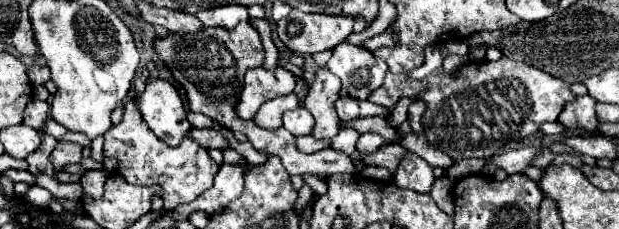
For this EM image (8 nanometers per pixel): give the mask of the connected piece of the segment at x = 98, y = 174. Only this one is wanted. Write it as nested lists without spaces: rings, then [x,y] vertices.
[[[88,170],[81,178],[83,194],[85,196],[101,196],[103,194],[103,184],[107,180],[105,170]]]

